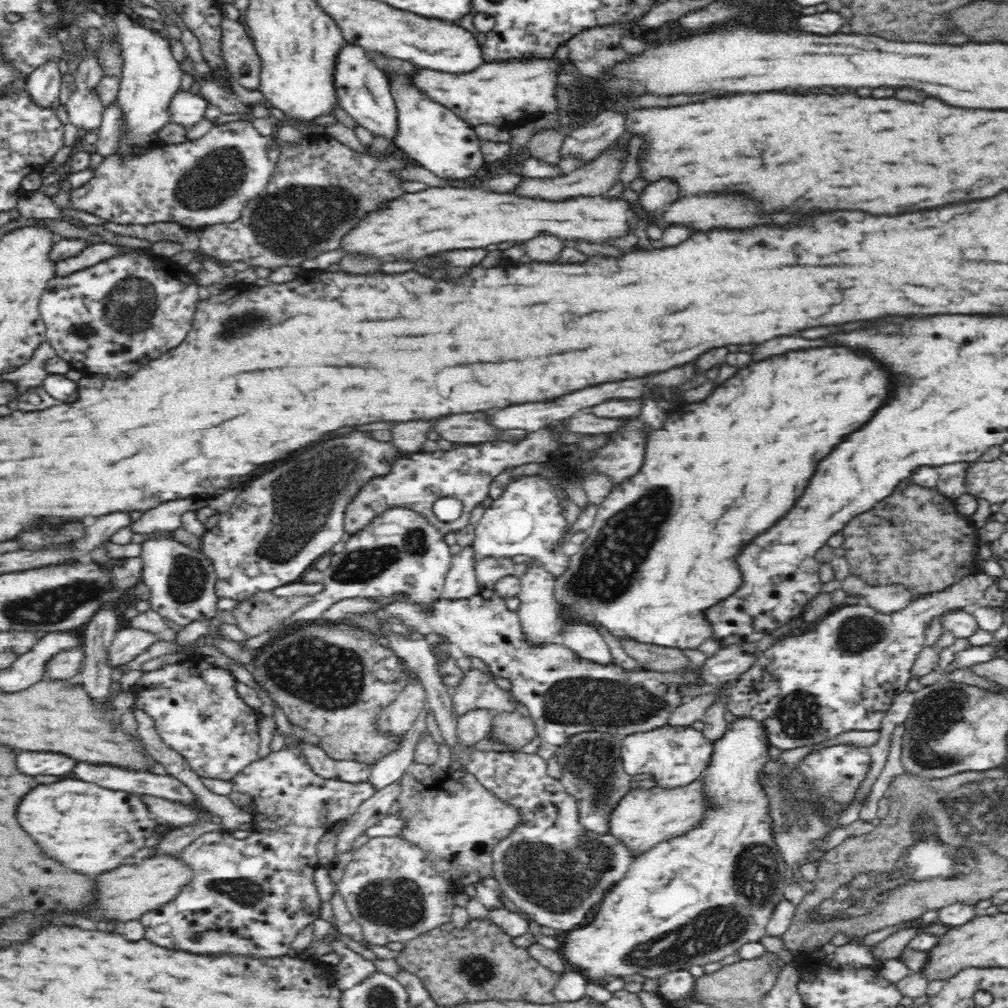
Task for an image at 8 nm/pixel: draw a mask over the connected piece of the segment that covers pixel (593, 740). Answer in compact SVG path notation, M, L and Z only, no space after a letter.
M580 732L570 738L568 746L555 748L554 755L558 755L562 765L559 779L566 792L574 797L579 823L588 832L610 833L610 818L622 798L631 791L632 775L623 770L621 739L604 732Z

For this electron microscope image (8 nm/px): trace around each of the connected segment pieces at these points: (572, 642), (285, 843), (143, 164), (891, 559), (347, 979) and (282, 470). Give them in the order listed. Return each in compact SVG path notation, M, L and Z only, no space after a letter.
M585 624L561 626L558 641L595 664L600 664L604 667L615 664L610 648L596 628L585 626Z
M296 737L281 750L252 762L235 780L230 780L237 792L252 798L255 827L244 839L236 839L225 831L207 832L196 838L190 846L186 846L179 856L192 865L194 878L180 890L180 894L172 902L164 904L160 910L146 912L140 918L146 928L144 938L162 948L182 952L200 952L210 956L233 954L247 958L278 958L288 954L290 943L300 930L319 918L322 900L313 881L313 872L320 866L316 845L320 844L320 838L331 830L333 824L347 821L356 812L358 805L370 798L376 790L368 781L351 783L339 778L324 780L306 761L302 742Z
M234 121L214 126L197 140L179 144L158 143L141 154L116 153L105 157L95 168L94 178L81 188L70 190L74 208L84 210L116 224L149 225L156 222L177 222L195 228L231 223L242 216L242 210L272 182L280 160L280 144L273 135L264 136L248 121Z
M906 480L892 492L892 496L876 504L876 508L868 509L868 512L846 524L842 530L845 542L840 553L850 563L850 574L860 576L868 585L904 584L915 598L920 598L926 594L942 592L970 575L982 573L974 558L980 540L977 532L970 519L956 512L954 498L945 497L936 488L924 488L914 484L913 480Z
M334 939L331 945L332 951L336 951L342 958L335 967L330 969L333 974L332 983L338 990L344 991L354 988L356 984L372 978L376 972L379 972L372 961L355 953L342 941Z
M356 424L356 428L348 428L348 432L340 432L340 436L328 436L322 444L296 452L272 472L252 480L227 512L221 513L218 524L207 530L201 539L201 550L213 563L217 574L216 595L242 602L256 594L271 592L274 588L300 580L306 570L313 568L320 557L331 554L334 544L342 540L346 508L354 502L358 492L370 480L390 474L396 460L407 453L392 441L380 441L368 430L360 430L360 424Z

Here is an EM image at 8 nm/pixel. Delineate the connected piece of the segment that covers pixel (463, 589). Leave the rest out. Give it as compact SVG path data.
M471 546L454 556L452 567L445 578L442 599L465 600L480 595L484 589L478 582L475 566Z

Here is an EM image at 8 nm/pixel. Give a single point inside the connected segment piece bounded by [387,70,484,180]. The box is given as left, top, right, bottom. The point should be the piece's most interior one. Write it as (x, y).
(442, 142)

